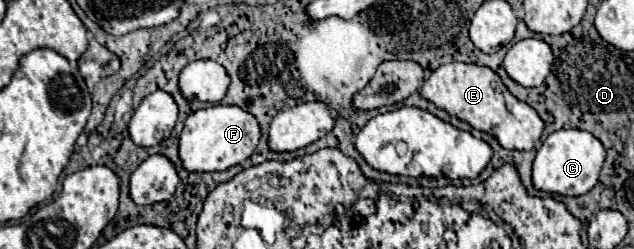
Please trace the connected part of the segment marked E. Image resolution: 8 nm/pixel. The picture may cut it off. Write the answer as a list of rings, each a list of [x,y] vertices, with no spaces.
[[[448,63],[438,67],[428,79],[422,81],[422,87],[418,89],[420,97],[434,103],[438,109],[444,109],[446,113],[466,121],[470,127],[482,133],[492,133],[496,141],[510,151],[530,151],[540,141],[540,131],[544,129],[542,119],[538,113],[518,101],[510,91],[504,87],[500,77],[480,65],[472,63]]]

